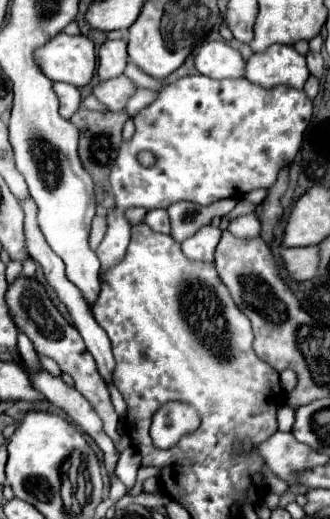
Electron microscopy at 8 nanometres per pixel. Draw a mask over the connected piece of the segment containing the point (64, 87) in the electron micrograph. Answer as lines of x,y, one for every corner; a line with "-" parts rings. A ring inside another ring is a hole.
54,82
54,92
56,92
56,96
60,100
60,106
62,106
62,118
70,118
82,102
78,88
74,88
72,84

